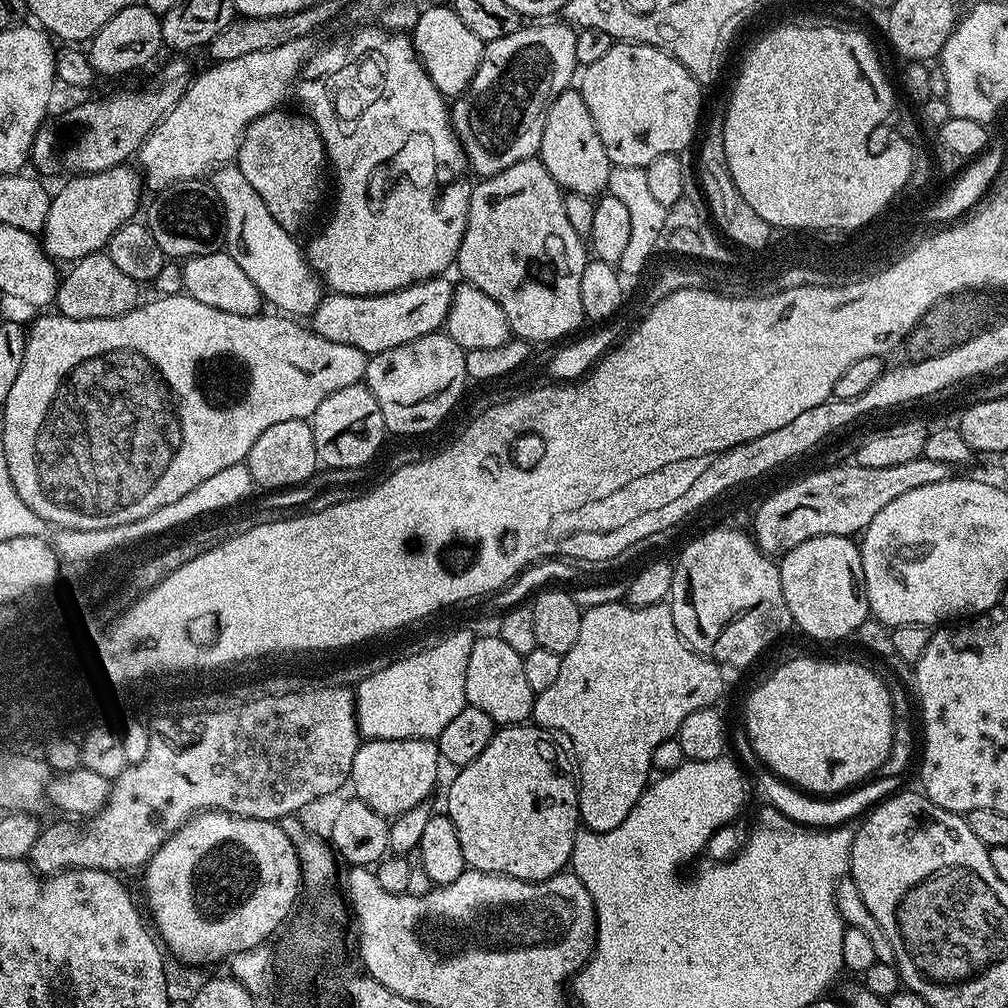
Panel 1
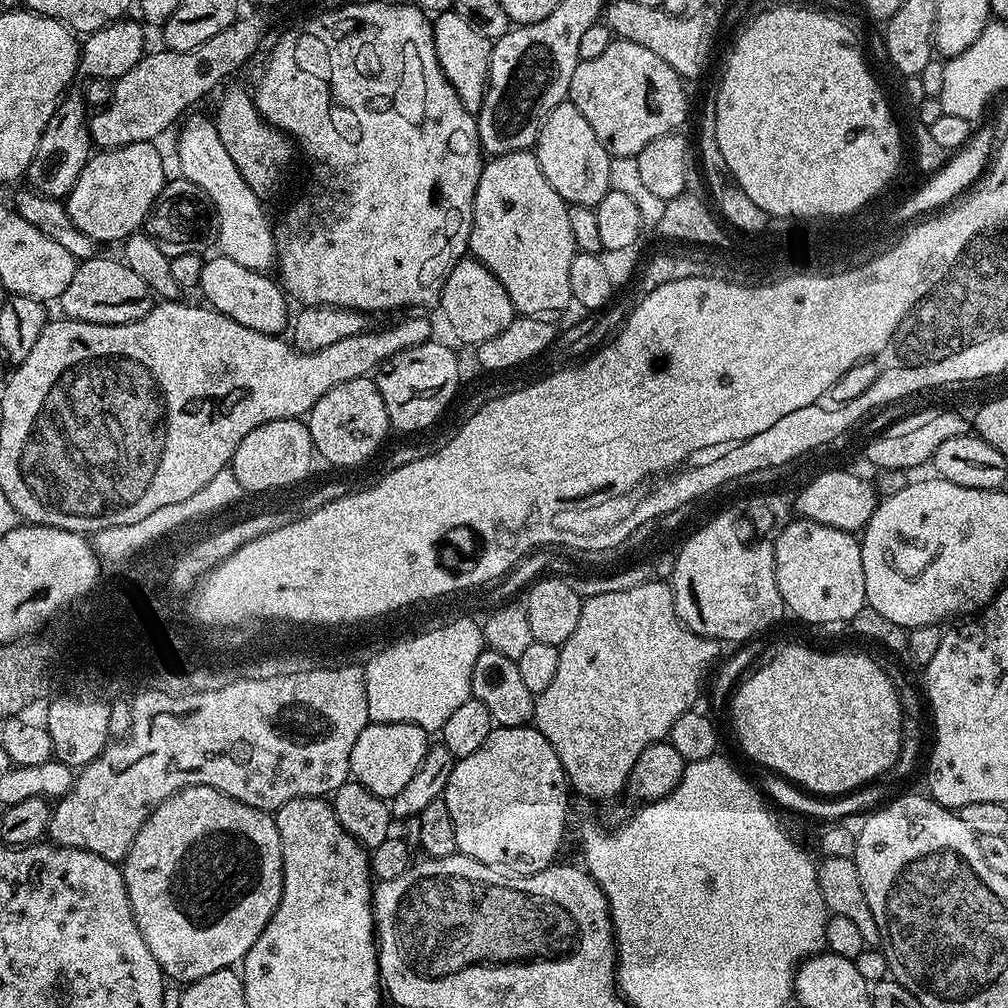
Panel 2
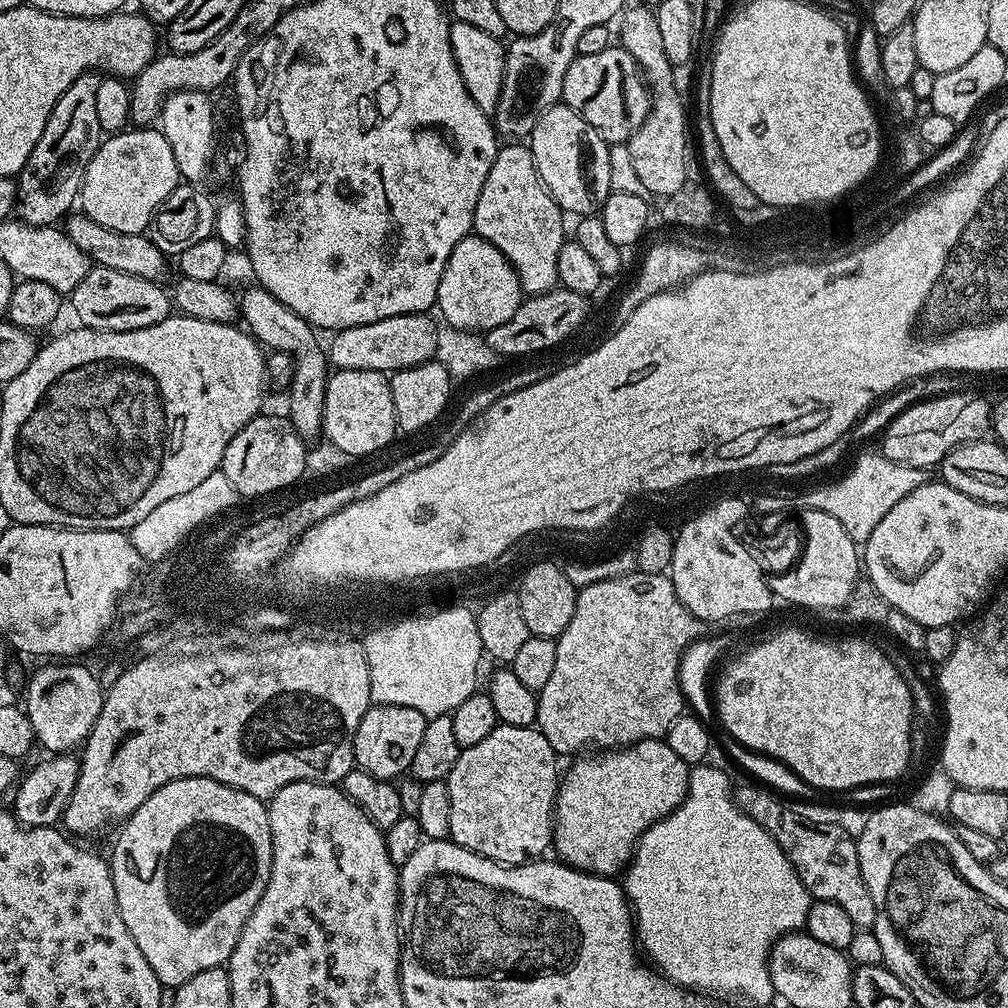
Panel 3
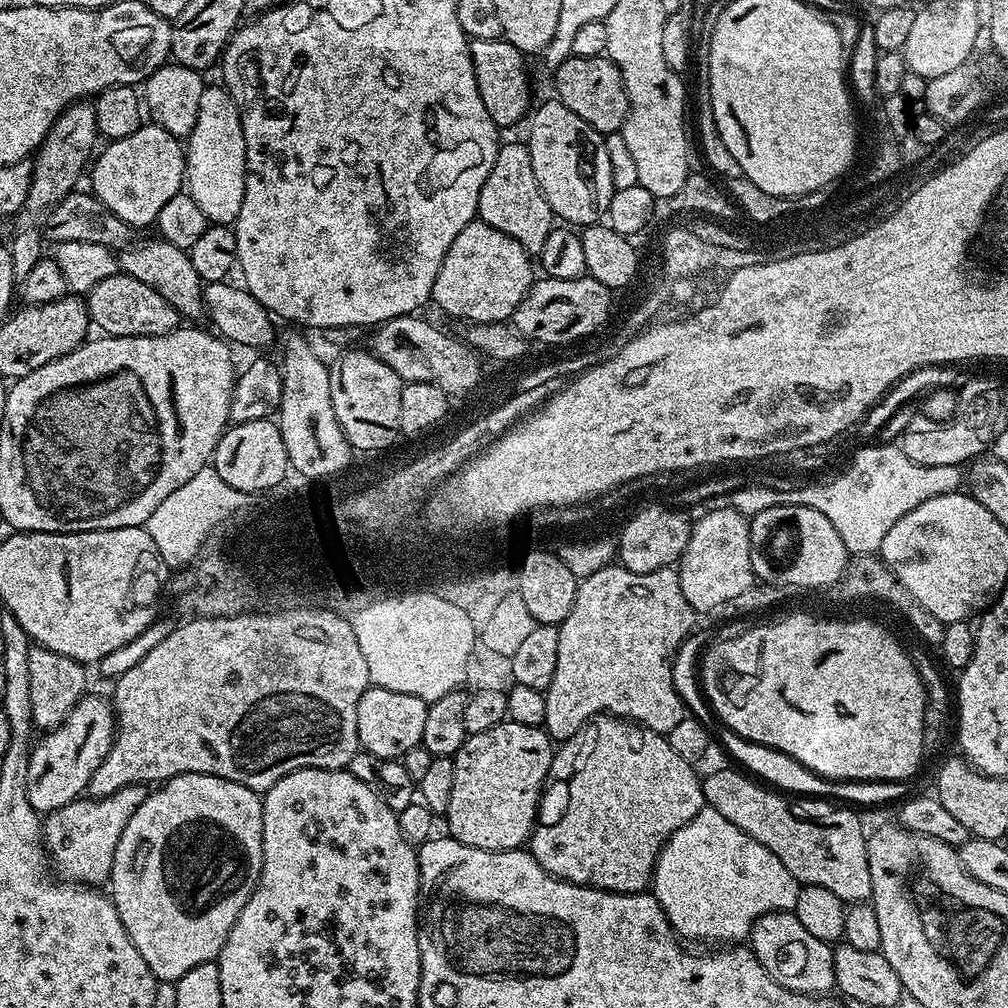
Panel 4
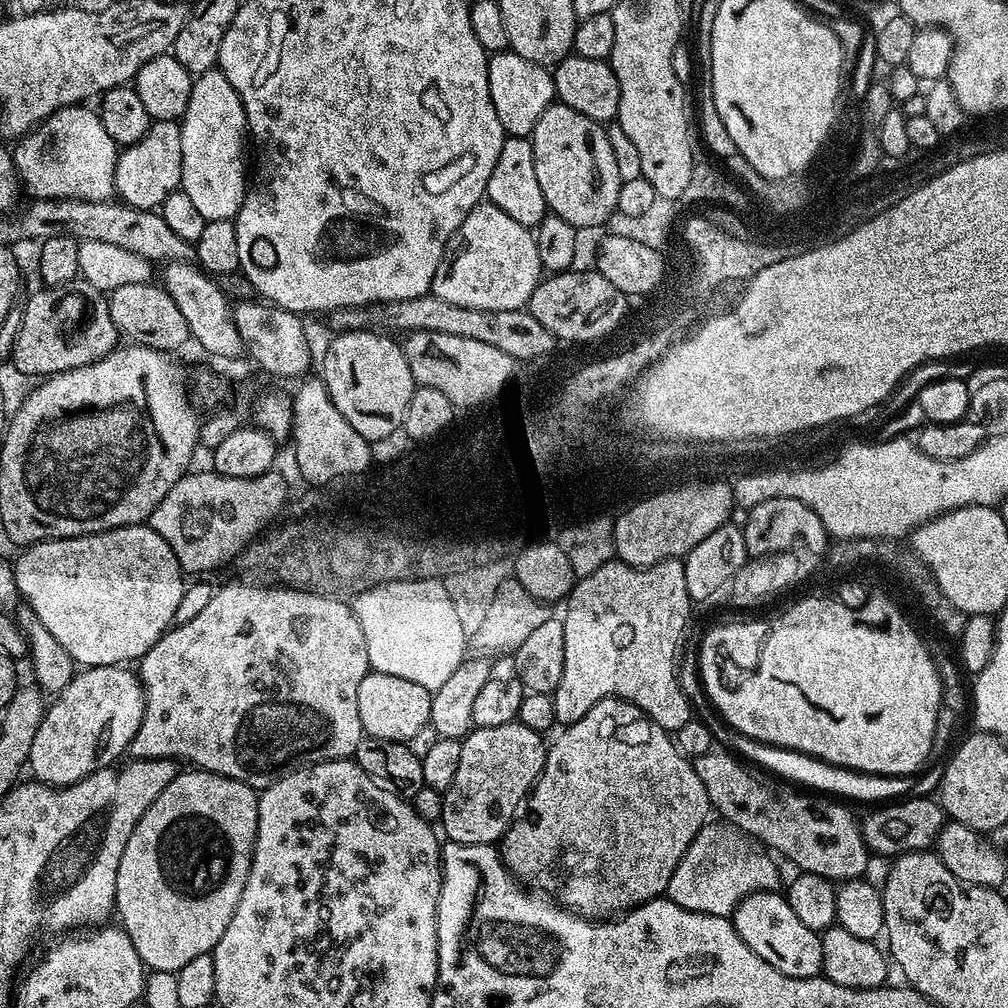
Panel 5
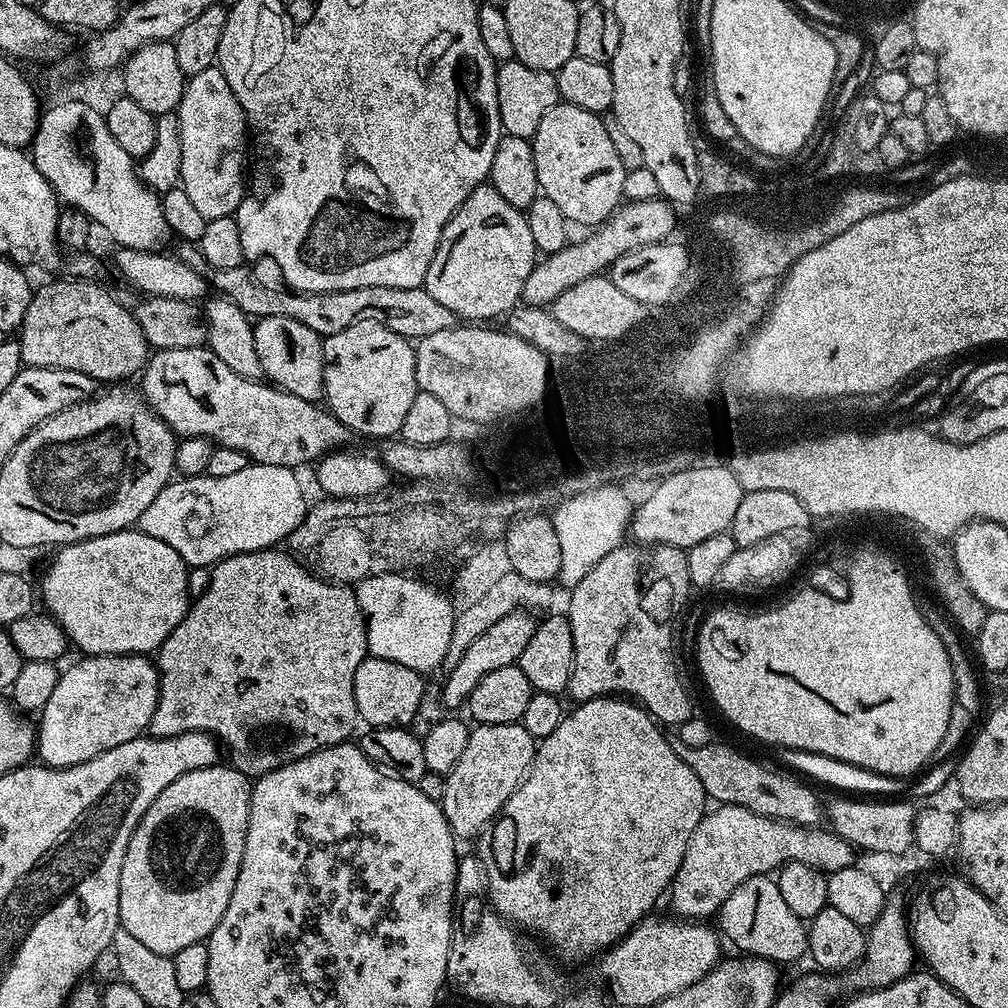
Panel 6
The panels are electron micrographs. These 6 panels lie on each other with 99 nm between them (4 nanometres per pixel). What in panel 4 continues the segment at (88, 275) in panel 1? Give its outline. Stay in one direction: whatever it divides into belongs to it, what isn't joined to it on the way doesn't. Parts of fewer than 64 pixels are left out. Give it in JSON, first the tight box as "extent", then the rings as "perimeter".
{"extent":[86,274,182,336],"perimeter":[[[123,274],[102,278],[102,282],[86,294],[86,303],[91,323],[110,336],[161,336],[173,332],[182,320],[180,313],[158,294],[158,290]]]}

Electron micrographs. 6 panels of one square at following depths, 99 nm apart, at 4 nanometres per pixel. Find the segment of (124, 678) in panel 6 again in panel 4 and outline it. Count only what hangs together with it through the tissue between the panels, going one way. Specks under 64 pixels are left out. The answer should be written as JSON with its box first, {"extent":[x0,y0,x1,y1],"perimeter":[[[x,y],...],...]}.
{"extent":[26,694,116,814],"perimeter":[[[85,694],[57,728],[45,731],[41,735],[44,737],[35,741],[30,752],[30,774],[26,774],[26,798],[36,812],[47,814],[77,799],[87,789],[94,770],[102,766],[116,737],[116,713],[104,700]]]}

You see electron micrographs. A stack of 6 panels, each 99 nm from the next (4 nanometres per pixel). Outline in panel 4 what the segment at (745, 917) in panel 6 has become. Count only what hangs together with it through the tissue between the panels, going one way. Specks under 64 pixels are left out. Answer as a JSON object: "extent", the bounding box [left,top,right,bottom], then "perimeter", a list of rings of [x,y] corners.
{"extent":[750,911,836,996],"perimeter":[[[795,911],[767,912],[760,917],[752,927],[750,947],[763,968],[786,990],[823,996],[836,988],[833,945],[807,932]]]}

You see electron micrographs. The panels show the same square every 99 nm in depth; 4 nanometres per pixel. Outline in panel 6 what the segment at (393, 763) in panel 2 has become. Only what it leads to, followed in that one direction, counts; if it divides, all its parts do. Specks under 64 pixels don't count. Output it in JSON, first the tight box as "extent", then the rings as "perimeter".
{"extent":[354,654,426,728],"perimeter":[[[371,654],[365,656],[363,662],[354,670],[354,702],[356,714],[365,725],[374,728],[398,728],[408,726],[418,713],[419,703],[426,691],[425,677],[421,673],[410,670],[410,666],[402,666],[398,662],[390,662],[386,658],[378,658]]]}

